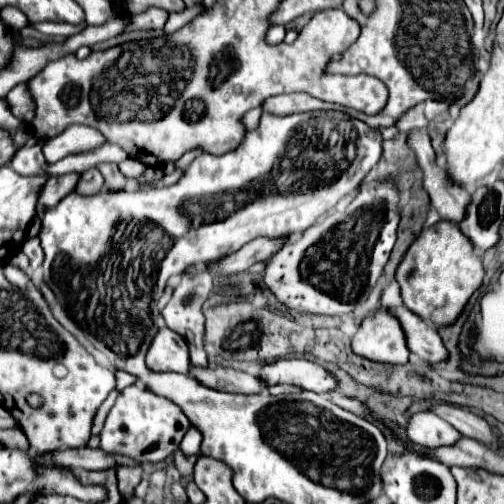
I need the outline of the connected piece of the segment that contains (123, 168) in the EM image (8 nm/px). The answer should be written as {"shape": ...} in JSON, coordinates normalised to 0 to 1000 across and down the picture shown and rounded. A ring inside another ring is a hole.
{"shape":[[[254,313],[254,317],[246,317],[242,325],[238,325],[238,341],[250,349],[250,353],[274,353],[274,345],[286,337],[290,329],[282,329],[274,317],[262,317],[262,313]]]}

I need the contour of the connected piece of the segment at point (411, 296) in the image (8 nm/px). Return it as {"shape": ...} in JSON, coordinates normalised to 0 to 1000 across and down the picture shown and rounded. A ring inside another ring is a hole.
{"shape":[[[885,437],[841,452],[786,536],[802,607],[841,635],[853,635],[861,647],[897,647],[913,627],[913,599],[933,595],[956,567],[956,552],[960,532],[952,504],[913,460],[909,444]]]}

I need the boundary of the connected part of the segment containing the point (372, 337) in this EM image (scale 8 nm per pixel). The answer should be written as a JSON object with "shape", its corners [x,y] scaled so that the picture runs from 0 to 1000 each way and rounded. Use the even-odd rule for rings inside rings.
{"shape":[[[750,611],[738,631],[718,635],[698,671],[698,694],[730,714],[770,722],[802,722],[813,706],[794,635],[770,611]]]}

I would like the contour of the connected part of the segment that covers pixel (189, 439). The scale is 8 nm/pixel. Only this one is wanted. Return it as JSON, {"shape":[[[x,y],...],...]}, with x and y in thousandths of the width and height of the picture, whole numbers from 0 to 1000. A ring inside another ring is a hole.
{"shape":[[[377,845],[377,853],[369,857],[369,865],[361,869],[357,893],[361,893],[365,901],[393,901],[393,897],[397,897],[397,881],[401,881],[397,853],[393,853],[389,845]]]}

